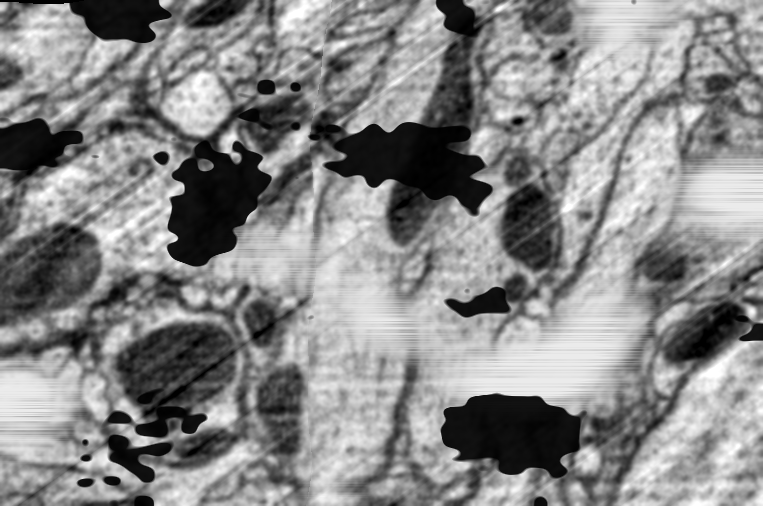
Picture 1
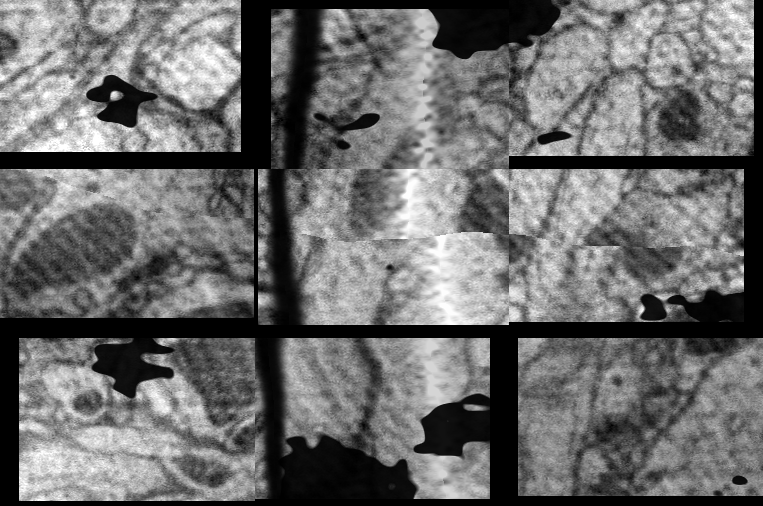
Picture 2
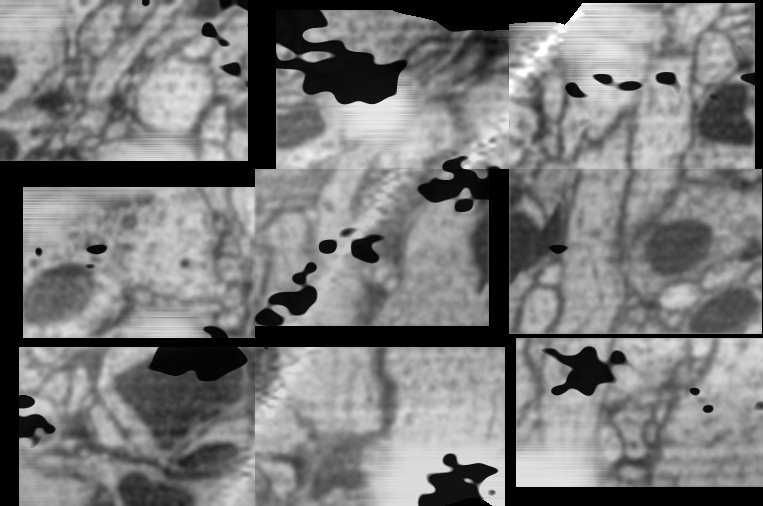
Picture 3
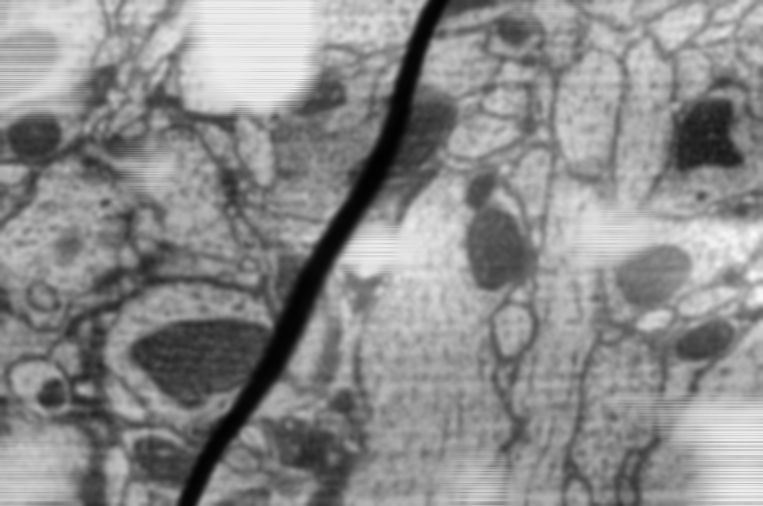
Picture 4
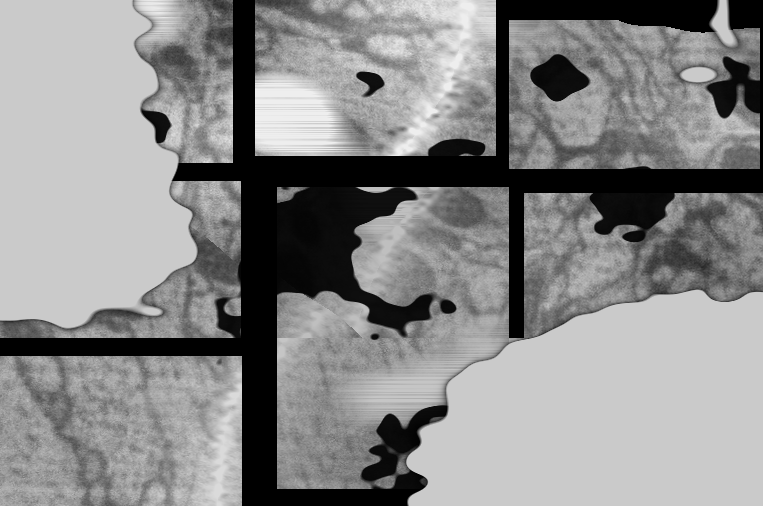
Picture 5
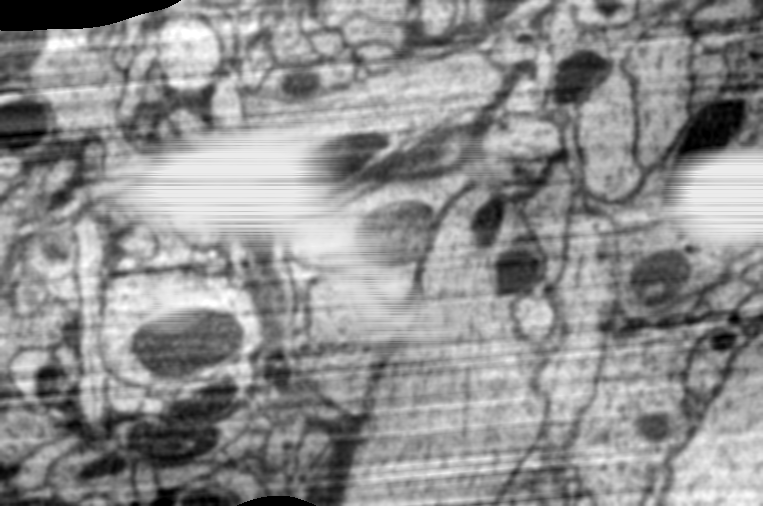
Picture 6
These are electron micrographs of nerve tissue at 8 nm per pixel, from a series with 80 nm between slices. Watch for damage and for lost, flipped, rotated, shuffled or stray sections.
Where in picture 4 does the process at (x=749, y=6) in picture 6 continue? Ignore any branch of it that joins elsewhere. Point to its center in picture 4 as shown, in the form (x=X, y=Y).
(x=673, y=31)

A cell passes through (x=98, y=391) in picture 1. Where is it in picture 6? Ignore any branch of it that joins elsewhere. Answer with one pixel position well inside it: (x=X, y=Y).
(x=124, y=399)

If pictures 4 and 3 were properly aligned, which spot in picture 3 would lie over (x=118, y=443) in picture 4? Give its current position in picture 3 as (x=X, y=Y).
(x=104, y=474)

